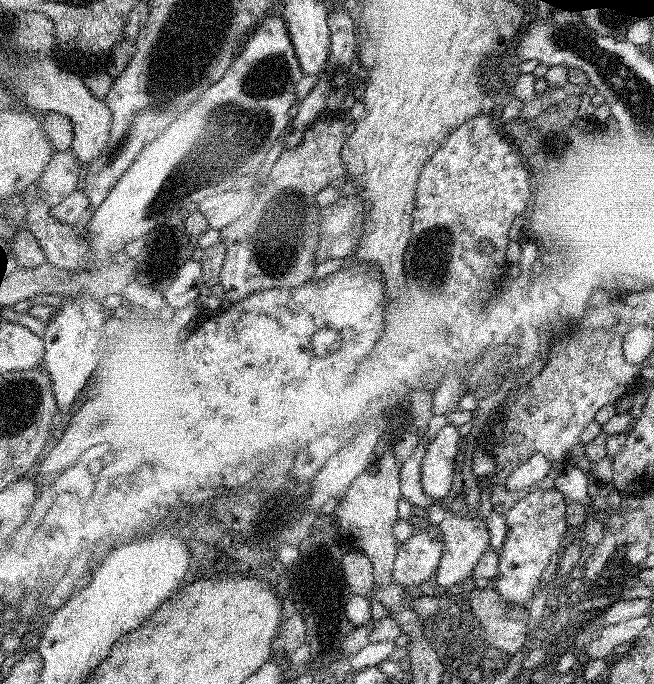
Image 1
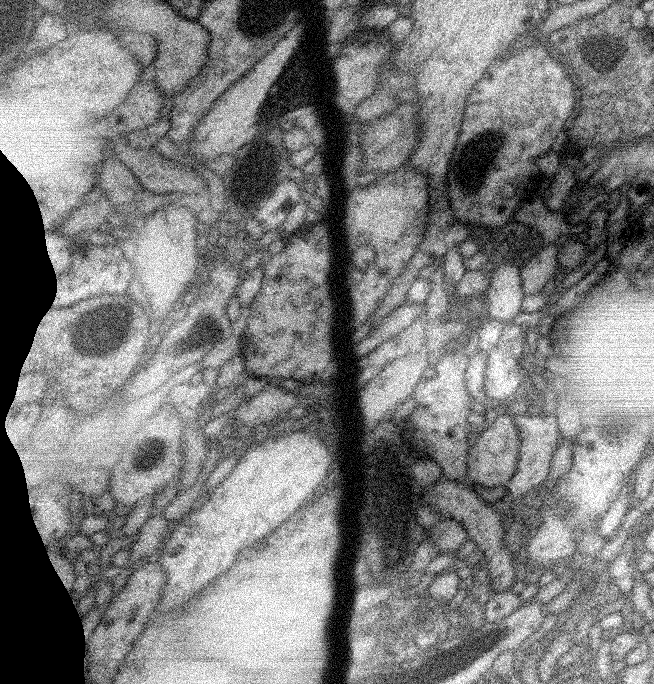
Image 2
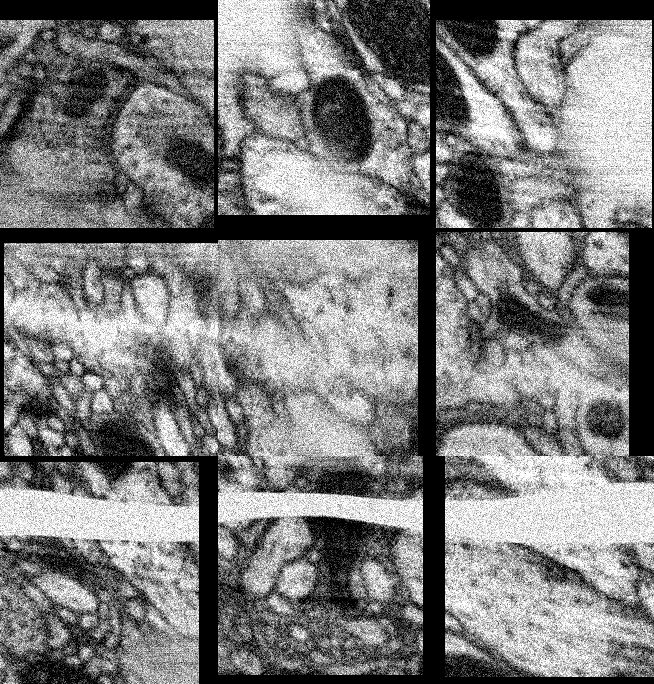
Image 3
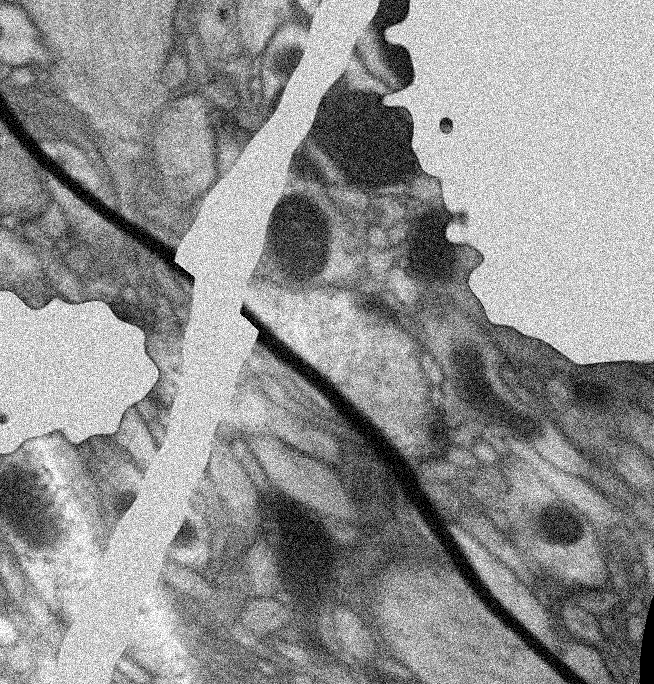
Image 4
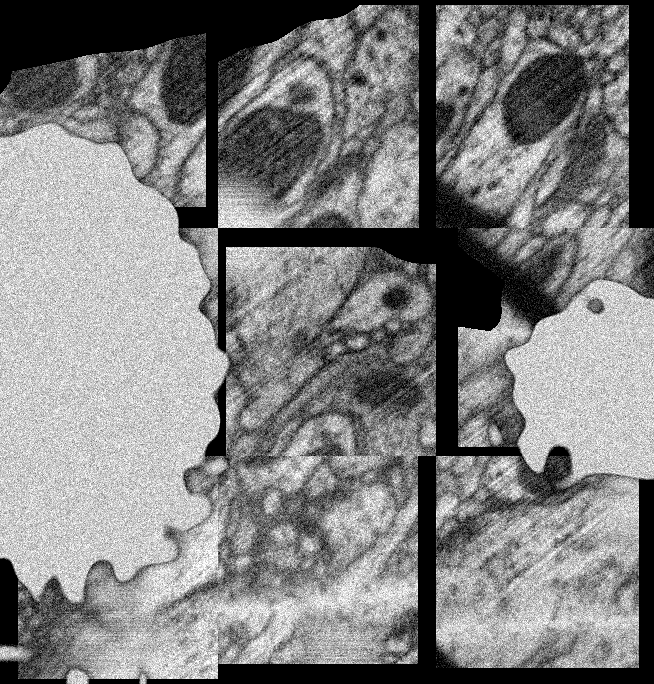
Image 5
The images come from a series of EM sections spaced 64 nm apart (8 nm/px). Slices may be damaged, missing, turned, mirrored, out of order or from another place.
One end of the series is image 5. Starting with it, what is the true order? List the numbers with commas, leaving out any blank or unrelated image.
5, 4, 3, 2, 1

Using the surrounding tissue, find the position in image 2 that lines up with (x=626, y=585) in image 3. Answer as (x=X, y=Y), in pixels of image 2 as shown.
(x=182, y=570)

